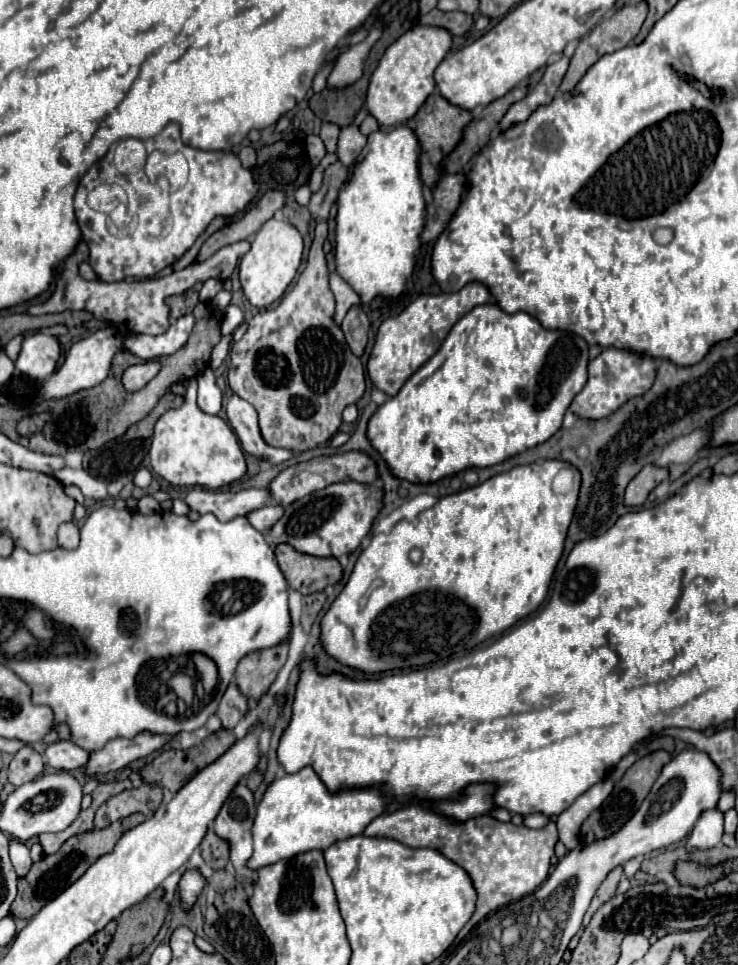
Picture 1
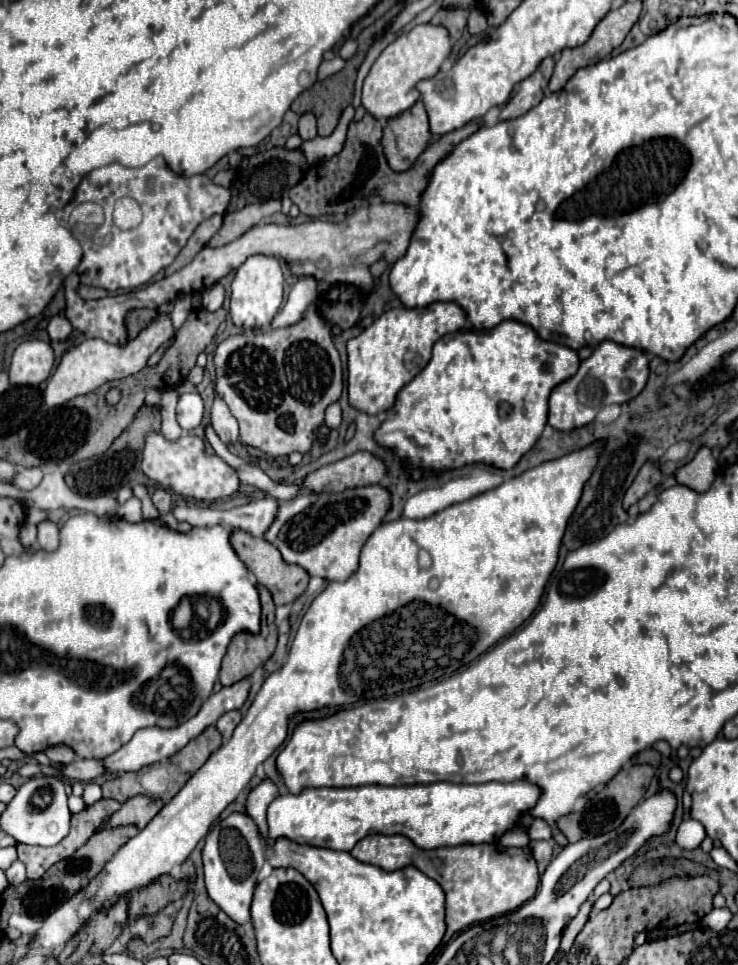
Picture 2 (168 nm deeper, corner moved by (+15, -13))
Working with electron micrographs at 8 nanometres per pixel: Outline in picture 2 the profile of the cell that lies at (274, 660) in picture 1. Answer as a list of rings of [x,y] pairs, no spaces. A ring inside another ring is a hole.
[[[257,585],[259,597],[261,597],[261,629],[259,633],[237,633],[223,657],[221,665],[221,683],[229,685],[237,679],[243,679],[255,671],[261,663],[265,663],[277,645],[277,627],[273,623],[275,619],[275,603],[271,599],[271,593]]]

